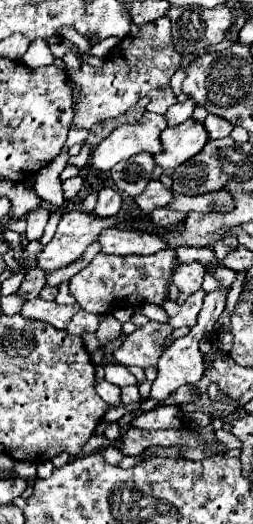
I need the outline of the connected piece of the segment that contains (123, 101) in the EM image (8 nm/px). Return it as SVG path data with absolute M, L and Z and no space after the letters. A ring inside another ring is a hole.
M160 17L140 27L140 33L124 37L106 57L102 67L82 65L78 71L70 71L70 81L80 85L80 103L74 113L74 125L90 129L98 121L116 118L135 105L140 97L148 95L148 109L164 115L168 107L176 103L176 95L170 89L170 77L180 65L180 53L174 51L170 39L170 19Z

